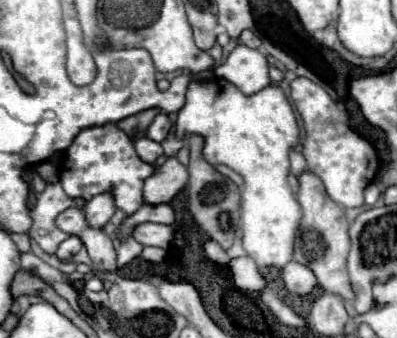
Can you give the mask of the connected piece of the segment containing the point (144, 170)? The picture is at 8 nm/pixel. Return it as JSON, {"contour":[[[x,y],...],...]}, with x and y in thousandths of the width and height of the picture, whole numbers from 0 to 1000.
{"contour":[[[292,367],[232,373],[207,385],[186,408],[181,432],[166,444],[166,479],[151,509],[151,544],[176,586],[207,586],[207,592],[227,592],[242,574],[277,568],[287,580],[292,615],[312,621],[317,633],[332,633],[363,604],[358,586],[363,533],[383,521],[383,509],[408,488],[418,467],[413,459],[393,485],[373,485],[348,467],[338,420]]]}

